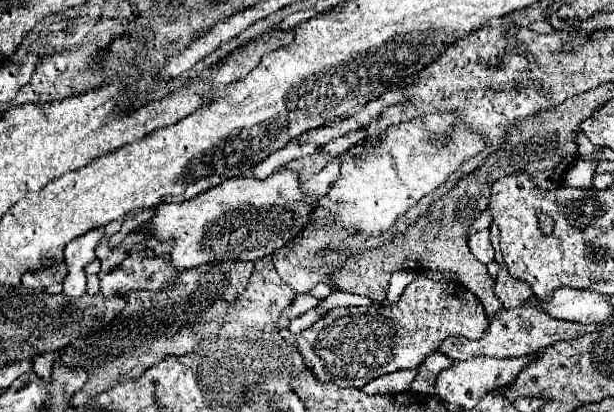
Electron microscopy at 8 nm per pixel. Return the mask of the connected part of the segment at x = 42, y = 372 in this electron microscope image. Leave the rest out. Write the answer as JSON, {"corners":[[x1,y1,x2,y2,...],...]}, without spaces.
{"corners":[[45,354,37,355,32,362,34,371,43,379,50,381,53,361]]}

